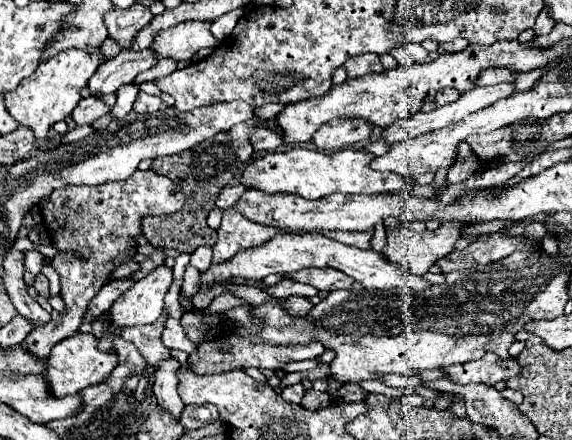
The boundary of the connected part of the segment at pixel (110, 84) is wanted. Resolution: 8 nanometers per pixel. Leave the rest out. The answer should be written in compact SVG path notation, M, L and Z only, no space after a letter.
M152 49L144 51L120 51L114 59L100 65L98 73L90 79L92 95L106 95L116 93L120 85L132 83L136 75L154 67L158 63L158 55Z

